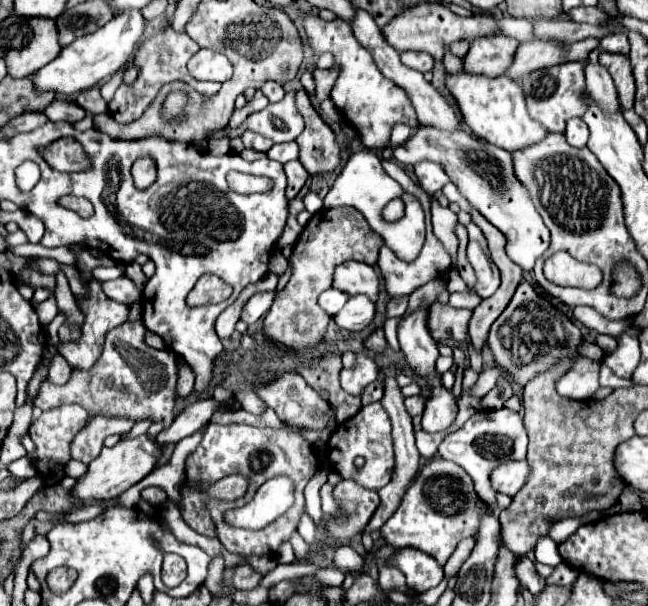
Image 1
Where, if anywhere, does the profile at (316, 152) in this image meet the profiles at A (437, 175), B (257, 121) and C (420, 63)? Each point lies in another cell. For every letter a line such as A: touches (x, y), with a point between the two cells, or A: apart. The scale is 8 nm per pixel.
A: apart
B: touches (300, 115)
C: apart

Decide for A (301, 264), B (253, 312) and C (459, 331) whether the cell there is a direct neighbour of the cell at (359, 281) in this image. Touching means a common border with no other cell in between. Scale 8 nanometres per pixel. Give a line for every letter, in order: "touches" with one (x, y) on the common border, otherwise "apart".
A: touches (348, 261)
B: apart
C: apart

